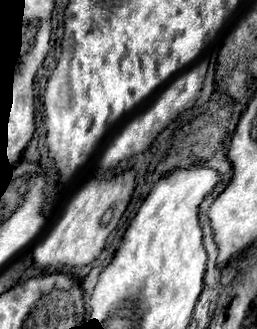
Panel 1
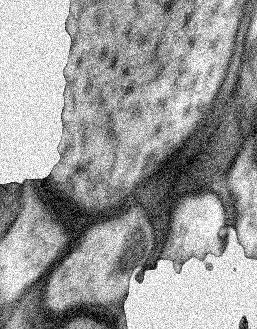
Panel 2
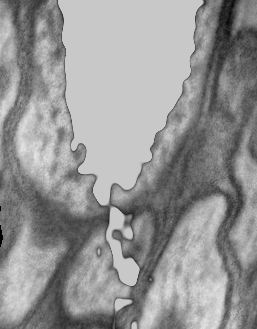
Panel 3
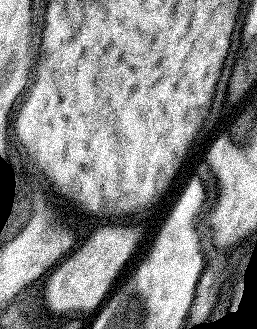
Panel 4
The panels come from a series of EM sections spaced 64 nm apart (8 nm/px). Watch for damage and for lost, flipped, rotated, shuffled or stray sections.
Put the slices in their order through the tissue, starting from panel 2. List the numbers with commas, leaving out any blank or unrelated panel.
2, 4, 3, 1

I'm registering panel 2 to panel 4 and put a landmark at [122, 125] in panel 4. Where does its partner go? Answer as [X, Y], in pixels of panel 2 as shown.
[116, 125]

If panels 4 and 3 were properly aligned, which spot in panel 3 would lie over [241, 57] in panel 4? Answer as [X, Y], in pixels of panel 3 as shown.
[228, 53]

